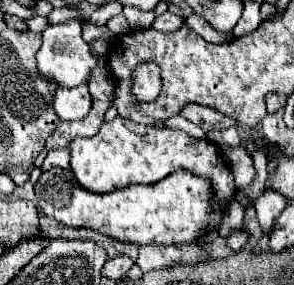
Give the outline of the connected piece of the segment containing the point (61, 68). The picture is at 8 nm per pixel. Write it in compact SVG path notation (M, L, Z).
M68 19L64 23L46 27L46 31L42 33L44 43L42 43L40 51L38 51L38 73L44 79L52 81L58 87L76 87L76 85L84 85L88 81L94 67L98 67L98 65L104 67L106 65L106 57L96 59L90 53L90 47L82 39L80 33L82 31L80 31L80 21L78 19Z

